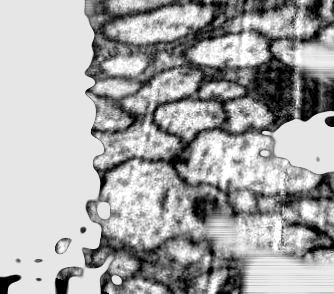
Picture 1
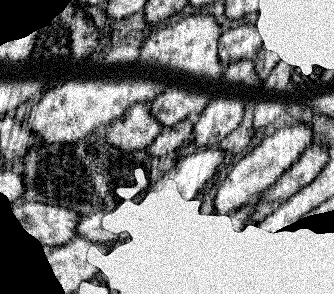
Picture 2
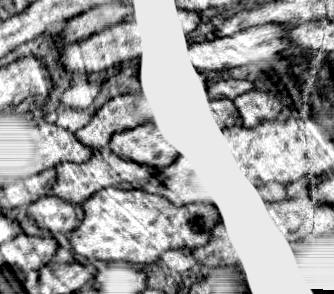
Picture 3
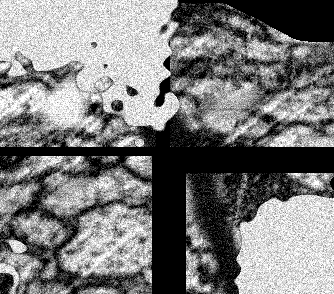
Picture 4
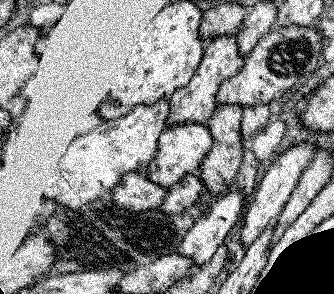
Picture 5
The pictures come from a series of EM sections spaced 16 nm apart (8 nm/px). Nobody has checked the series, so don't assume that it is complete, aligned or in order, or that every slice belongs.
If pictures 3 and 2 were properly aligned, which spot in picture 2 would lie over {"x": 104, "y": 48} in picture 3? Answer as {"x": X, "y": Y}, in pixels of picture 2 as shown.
{"x": 278, "y": 152}

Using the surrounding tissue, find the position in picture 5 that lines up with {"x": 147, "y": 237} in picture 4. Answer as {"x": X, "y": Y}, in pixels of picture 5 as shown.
{"x": 145, "y": 79}

